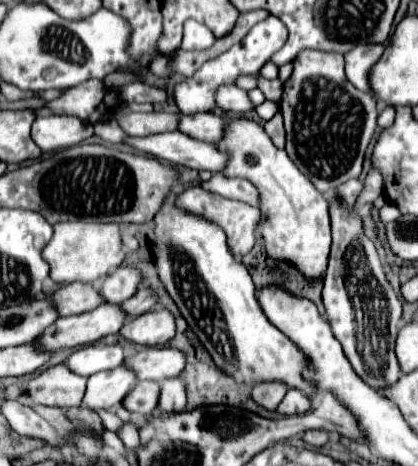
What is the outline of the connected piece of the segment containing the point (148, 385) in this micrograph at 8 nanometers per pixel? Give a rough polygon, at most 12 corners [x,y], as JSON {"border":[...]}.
{"border":[[136,382],[122,406],[152,414],[158,398],[156,382]]}

